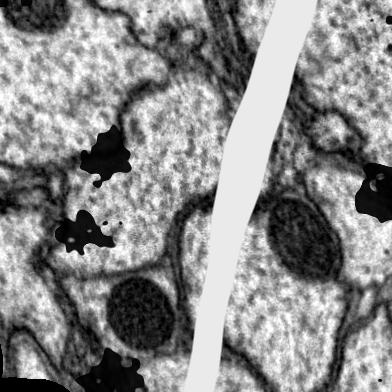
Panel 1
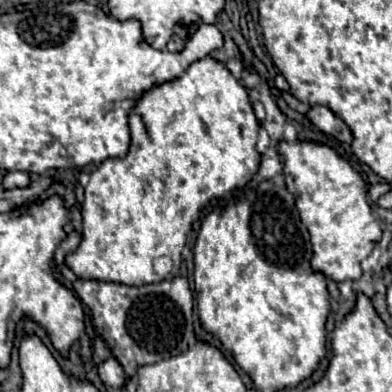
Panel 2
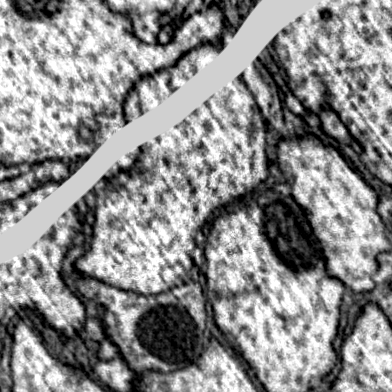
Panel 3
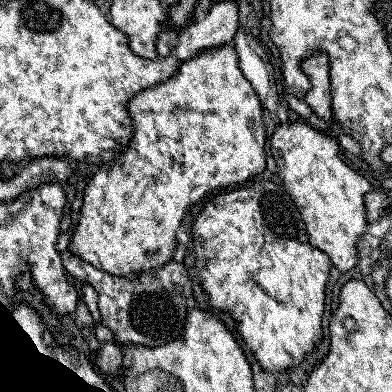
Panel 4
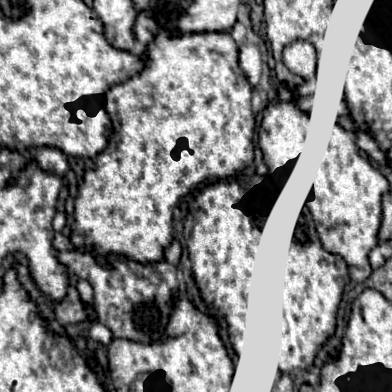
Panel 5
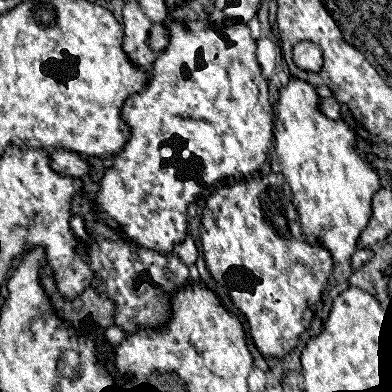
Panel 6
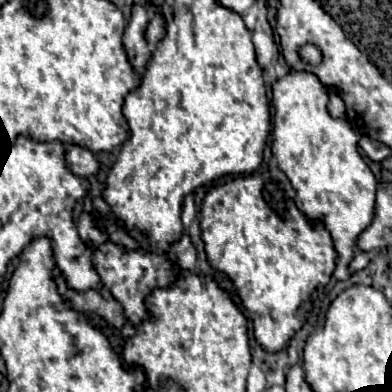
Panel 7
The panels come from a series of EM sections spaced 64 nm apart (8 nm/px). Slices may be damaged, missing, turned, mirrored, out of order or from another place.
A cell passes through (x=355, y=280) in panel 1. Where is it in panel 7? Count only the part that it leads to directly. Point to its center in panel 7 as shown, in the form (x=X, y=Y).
(x=334, y=186)

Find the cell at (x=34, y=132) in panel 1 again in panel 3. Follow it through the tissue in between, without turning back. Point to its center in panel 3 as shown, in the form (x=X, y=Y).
(x=42, y=69)

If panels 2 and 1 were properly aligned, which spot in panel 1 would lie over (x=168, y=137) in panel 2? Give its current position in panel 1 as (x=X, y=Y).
(x=158, y=136)

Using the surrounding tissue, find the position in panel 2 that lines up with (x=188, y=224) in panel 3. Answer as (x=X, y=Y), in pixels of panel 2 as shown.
(x=178, y=215)

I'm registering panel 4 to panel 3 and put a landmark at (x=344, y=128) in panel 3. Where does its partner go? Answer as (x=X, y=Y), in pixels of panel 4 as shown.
(x=335, y=124)

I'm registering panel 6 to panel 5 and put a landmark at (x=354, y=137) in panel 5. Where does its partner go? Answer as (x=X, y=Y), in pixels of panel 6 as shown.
(x=344, y=135)

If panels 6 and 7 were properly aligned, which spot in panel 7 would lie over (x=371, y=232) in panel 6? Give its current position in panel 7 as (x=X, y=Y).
(x=375, y=230)

